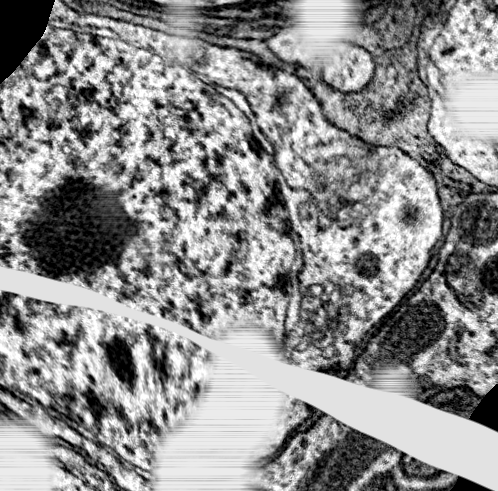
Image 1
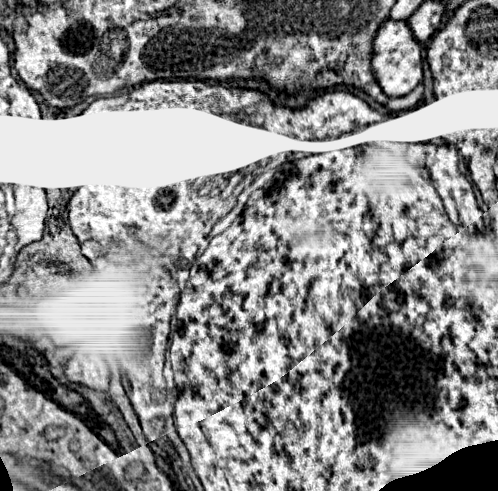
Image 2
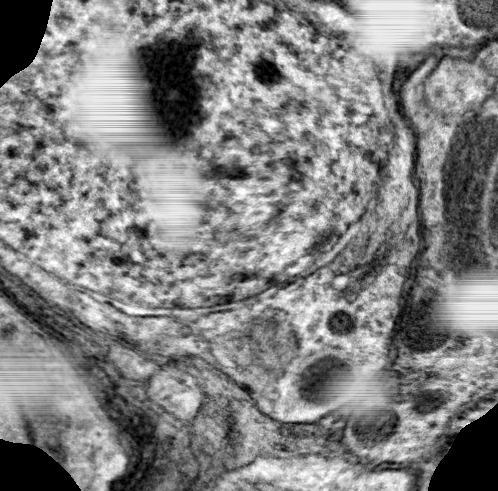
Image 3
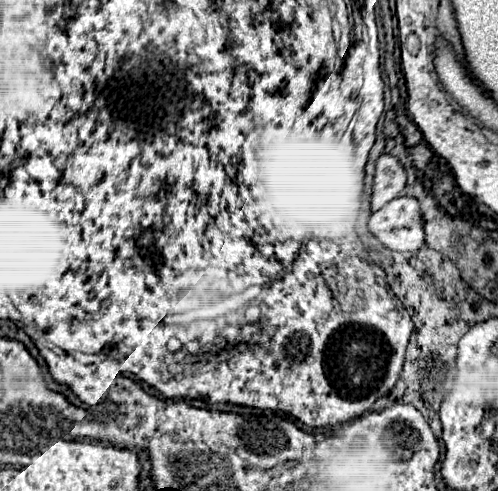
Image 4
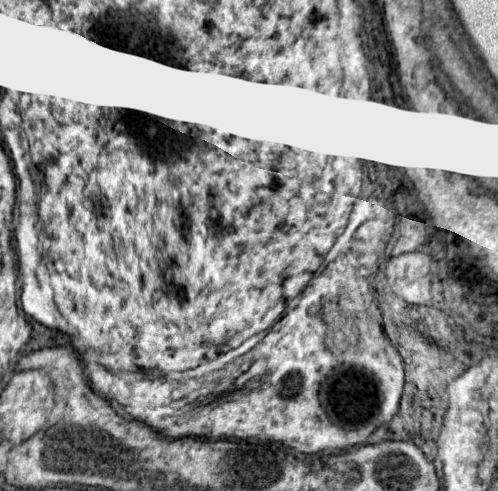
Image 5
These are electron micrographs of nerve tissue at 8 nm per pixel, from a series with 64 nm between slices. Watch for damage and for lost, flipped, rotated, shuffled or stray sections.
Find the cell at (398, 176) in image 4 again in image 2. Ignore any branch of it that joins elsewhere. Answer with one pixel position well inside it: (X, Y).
(87, 366)

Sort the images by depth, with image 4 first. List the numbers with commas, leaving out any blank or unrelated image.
4, 5, 3, 1, 2

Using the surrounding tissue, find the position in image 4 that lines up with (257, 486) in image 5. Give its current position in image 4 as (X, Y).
(265, 453)

